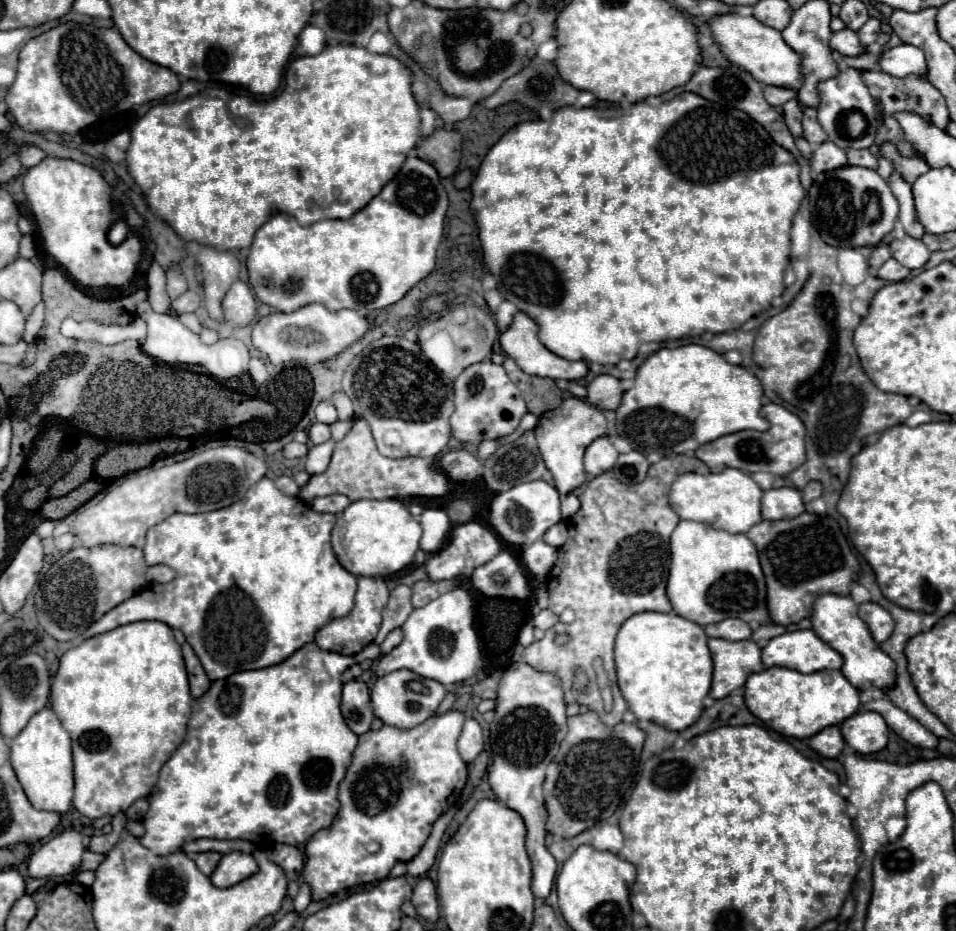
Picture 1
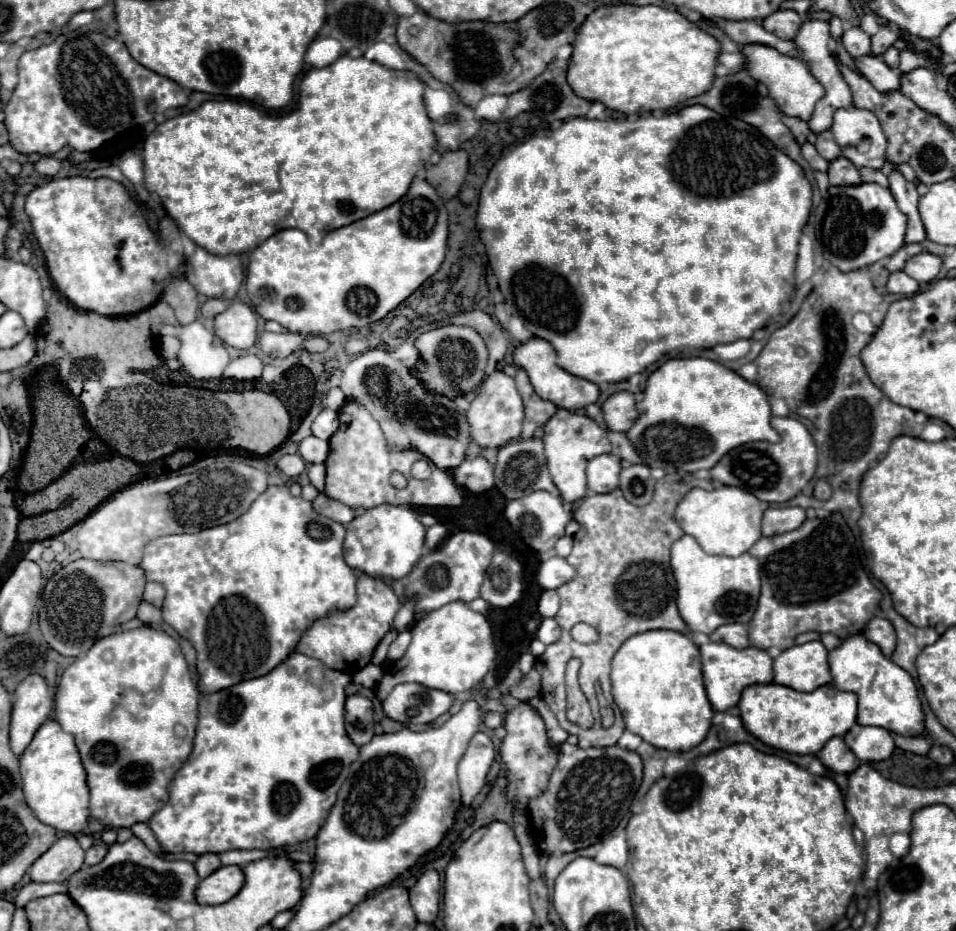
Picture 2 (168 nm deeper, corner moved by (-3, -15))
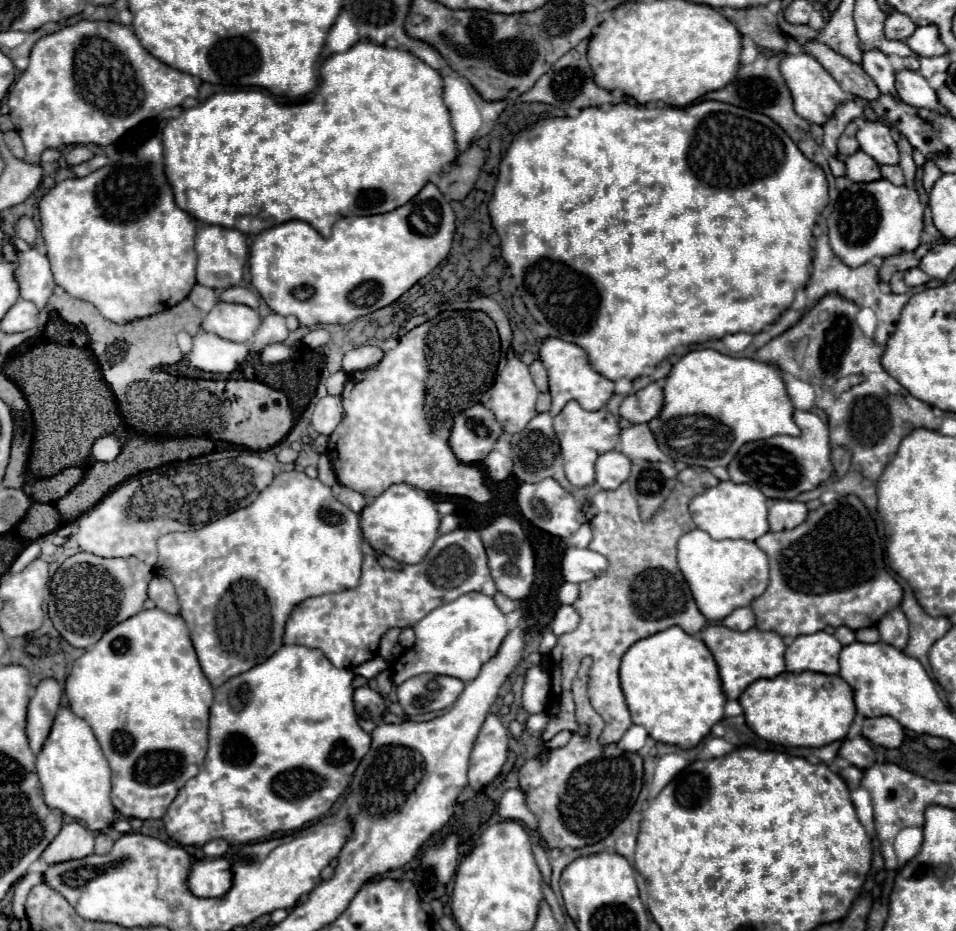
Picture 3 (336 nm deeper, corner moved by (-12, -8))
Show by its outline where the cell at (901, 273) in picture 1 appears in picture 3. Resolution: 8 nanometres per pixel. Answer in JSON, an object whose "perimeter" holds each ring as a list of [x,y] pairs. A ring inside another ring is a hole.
{"perimeter":[[[910,268],[910,270],[904,272],[904,282],[906,282],[906,286],[922,286],[922,284],[926,284],[928,280],[930,280],[930,276],[924,274],[920,268]]]}

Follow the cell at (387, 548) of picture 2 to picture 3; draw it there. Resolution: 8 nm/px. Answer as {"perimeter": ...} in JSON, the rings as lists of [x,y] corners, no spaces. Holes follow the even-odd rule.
{"perimeter":[[[394,484],[360,514],[364,540],[374,548],[376,554],[386,554],[400,564],[418,564],[424,560],[438,538],[438,524],[440,514],[436,512],[434,500],[426,492],[408,484]]]}

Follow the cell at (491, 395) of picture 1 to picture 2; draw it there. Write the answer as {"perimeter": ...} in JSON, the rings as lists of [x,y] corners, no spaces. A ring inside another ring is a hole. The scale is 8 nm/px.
{"perimeter":[[[503,371],[491,373],[475,393],[475,399],[467,411],[467,421],[471,427],[471,437],[481,447],[503,447],[509,441],[521,437],[523,425],[523,401],[515,387],[515,379],[505,375]]]}

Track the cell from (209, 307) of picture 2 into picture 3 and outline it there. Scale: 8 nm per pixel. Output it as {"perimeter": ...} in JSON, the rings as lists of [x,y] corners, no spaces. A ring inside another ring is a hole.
{"perimeter":[[[242,286],[226,288],[226,290],[220,294],[220,300],[222,300],[222,302],[238,302],[238,304],[246,304],[246,306],[258,308],[258,298],[256,298],[248,288],[242,288]]]}

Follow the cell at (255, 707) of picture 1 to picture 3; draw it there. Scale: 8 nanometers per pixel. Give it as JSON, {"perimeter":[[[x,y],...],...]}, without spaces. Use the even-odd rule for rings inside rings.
{"perimeter":[[[282,646],[274,656],[270,656],[264,664],[258,664],[256,668],[234,676],[232,680],[228,680],[226,684],[222,684],[220,688],[214,690],[214,704],[210,708],[210,734],[208,734],[208,752],[206,758],[200,766],[200,772],[190,778],[184,788],[180,788],[176,800],[170,804],[168,812],[164,814],[162,822],[166,826],[166,832],[178,840],[182,846],[204,846],[210,840],[222,838],[232,846],[238,844],[248,844],[248,842],[256,842],[256,840],[266,840],[276,832],[290,832],[290,830],[300,830],[306,824],[322,818],[324,814],[328,814],[328,810],[332,808],[332,804],[342,796],[342,792],[346,790],[350,776],[354,774],[356,766],[360,764],[360,760],[368,754],[370,750],[370,734],[366,734],[356,720],[356,712],[354,712],[354,688],[352,688],[352,678],[354,672],[350,668],[336,668],[332,666],[332,662],[320,652],[320,650],[312,650],[312,648],[304,648],[304,646]]]}

